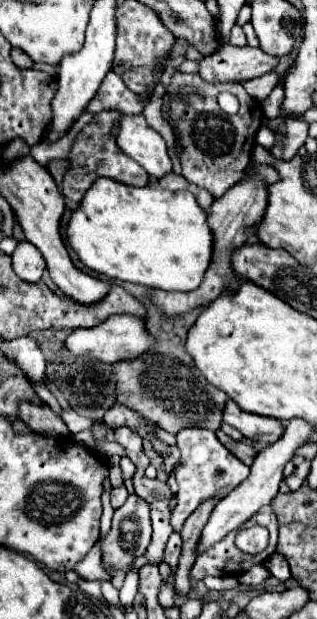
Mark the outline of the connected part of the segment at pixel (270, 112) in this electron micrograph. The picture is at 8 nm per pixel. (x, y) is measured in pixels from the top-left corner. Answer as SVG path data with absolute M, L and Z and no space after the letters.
M277 84L273 88L273 92L269 94L269 98L265 100L265 116L267 118L275 118L281 114L281 102L283 102L283 86Z

